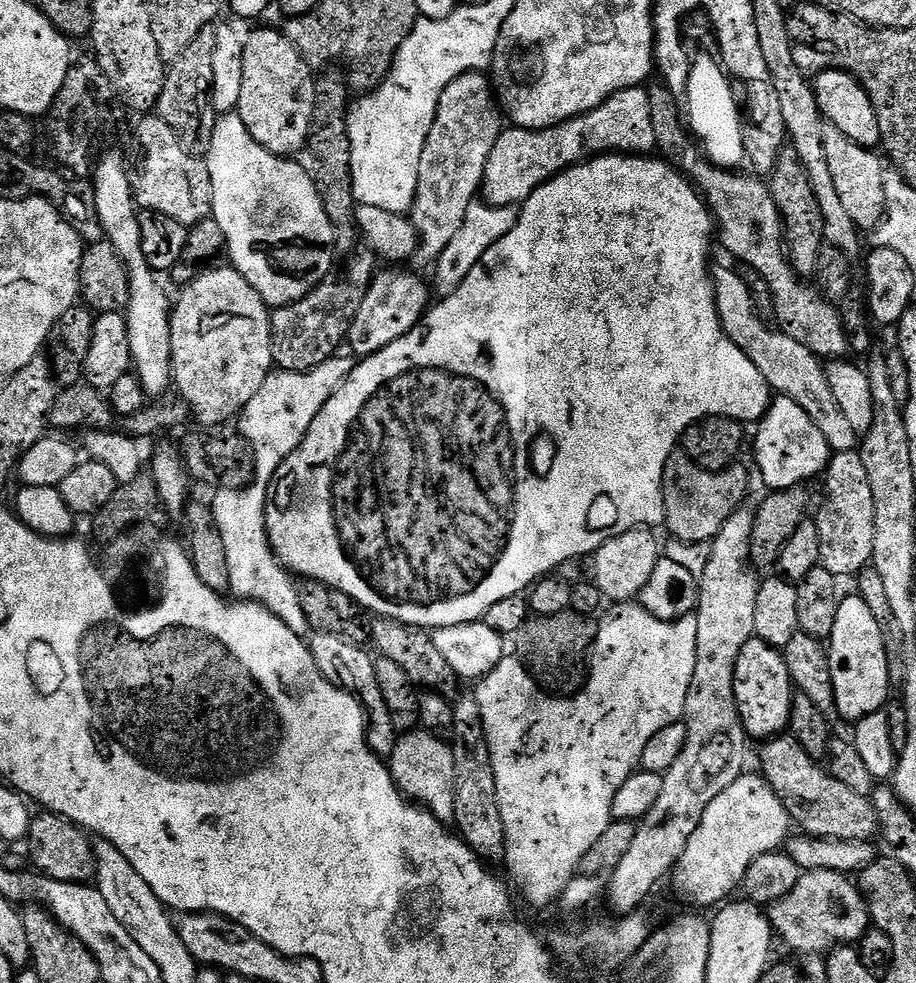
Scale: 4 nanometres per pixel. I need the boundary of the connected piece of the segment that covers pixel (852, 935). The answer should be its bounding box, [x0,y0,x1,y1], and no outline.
[767,870,870,954]

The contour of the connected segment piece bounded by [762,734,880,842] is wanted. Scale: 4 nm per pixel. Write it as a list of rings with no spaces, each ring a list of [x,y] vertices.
[[[791,734],[771,737],[763,748],[764,779],[776,791],[789,816],[797,825],[804,827],[801,829],[807,835],[820,836],[823,840],[872,842],[877,839],[880,824],[871,799],[856,794],[850,786],[834,778],[829,769],[818,762],[817,757],[808,754]]]

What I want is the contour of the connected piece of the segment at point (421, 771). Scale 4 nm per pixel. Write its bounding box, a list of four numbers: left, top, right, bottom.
[387,730,456,822]

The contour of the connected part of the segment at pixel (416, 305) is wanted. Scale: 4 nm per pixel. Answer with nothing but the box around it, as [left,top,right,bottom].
[347,271,429,357]

